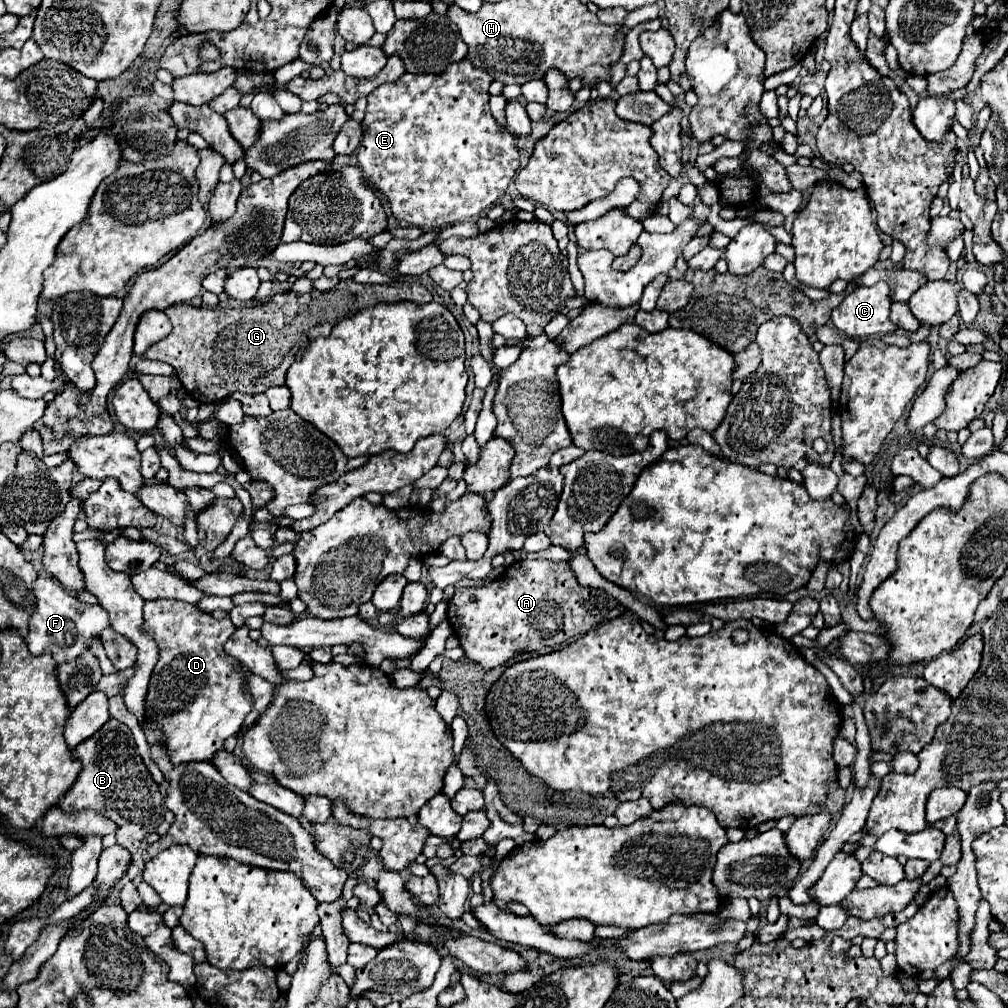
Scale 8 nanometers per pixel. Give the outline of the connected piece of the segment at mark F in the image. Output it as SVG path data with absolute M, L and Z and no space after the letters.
M39 577L35 581L35 613L29 623L27 647L33 655L43 655L51 651L51 657L57 665L77 659L81 651L87 651L93 643L93 637L99 637L105 627L109 627L109 615L101 605L87 605L77 601L71 593L67 593L61 583L51 577Z

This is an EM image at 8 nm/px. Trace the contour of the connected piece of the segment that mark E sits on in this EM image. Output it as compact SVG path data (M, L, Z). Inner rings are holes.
M469 59L451 63L439 75L405 73L393 83L377 87L369 97L363 119L363 141L357 149L357 165L379 195L385 197L391 213L423 231L437 231L469 221L489 209L505 195L507 185L519 169L517 141L501 127L489 109L491 75L475 69Z

